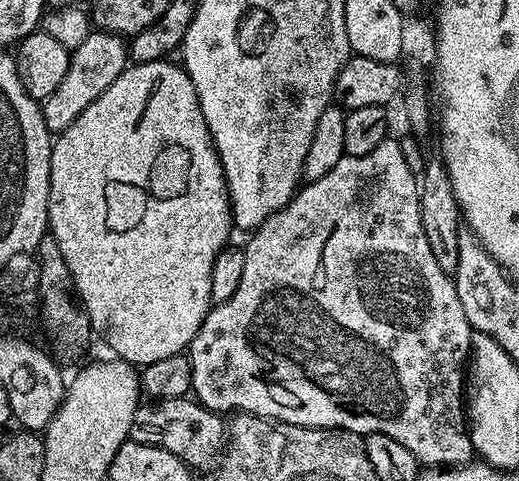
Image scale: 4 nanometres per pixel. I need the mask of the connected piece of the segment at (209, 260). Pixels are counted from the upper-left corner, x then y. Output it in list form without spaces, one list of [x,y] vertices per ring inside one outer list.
[[[171,59],[155,60],[145,64],[133,63],[125,68],[66,130],[59,133],[52,142],[50,158],[50,194],[48,195],[48,226],[50,234],[58,242],[62,250],[62,258],[66,258],[66,266],[70,266],[70,274],[74,278],[76,295],[88,312],[93,333],[100,336],[113,348],[115,355],[133,366],[147,366],[154,362],[162,362],[162,358],[179,356],[192,343],[194,334],[202,326],[206,314],[213,303],[210,298],[210,280],[214,270],[214,262],[218,254],[223,252],[229,243],[228,235],[234,232],[232,222],[232,203],[228,201],[228,187],[222,170],[222,162],[216,153],[214,142],[210,138],[210,130],[206,126],[206,118],[202,118],[202,110],[198,106],[198,94],[194,90],[194,82],[190,82],[187,70],[179,63],[171,64]]]

